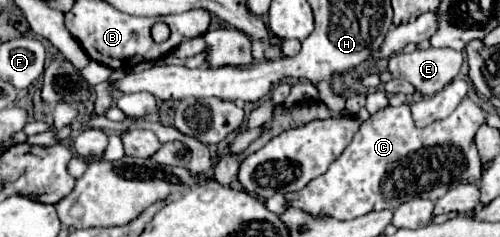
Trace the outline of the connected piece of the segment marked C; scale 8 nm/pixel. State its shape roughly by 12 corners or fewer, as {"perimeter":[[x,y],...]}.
{"perimeter":[[484,111],[370,115],[292,207],[356,219],[476,183]]}

